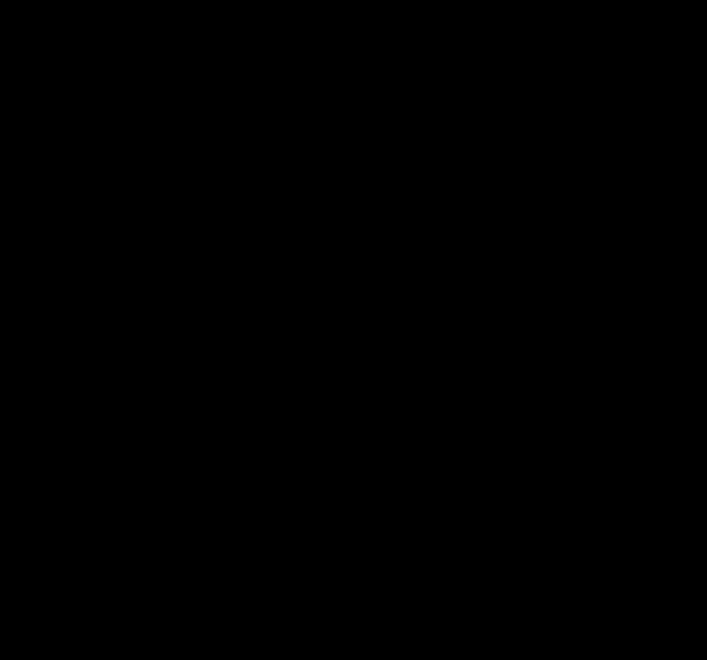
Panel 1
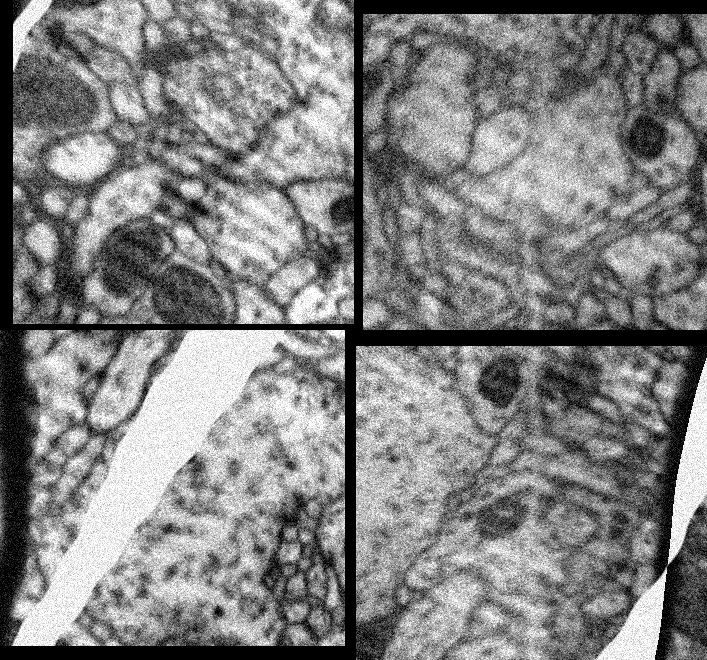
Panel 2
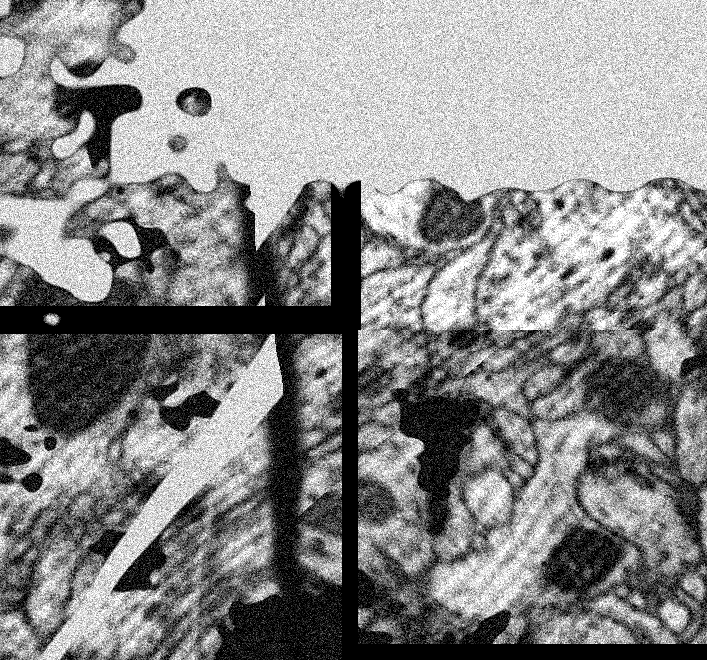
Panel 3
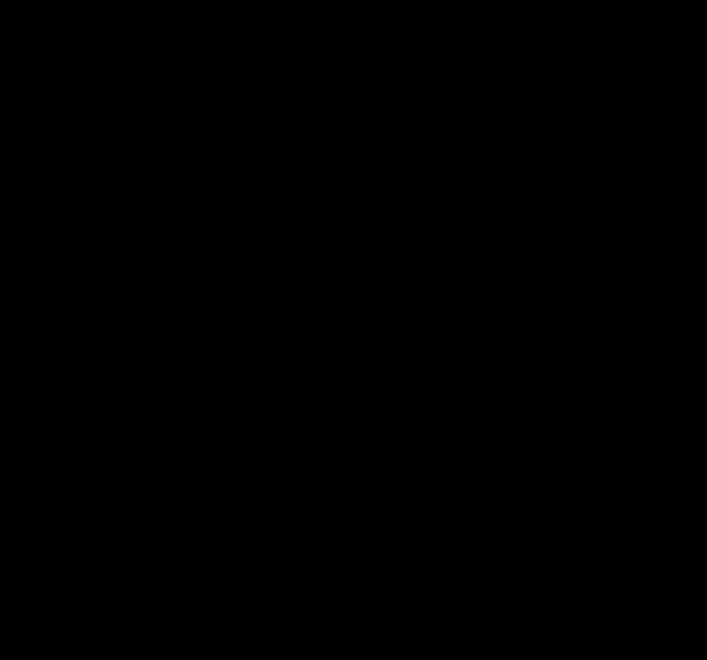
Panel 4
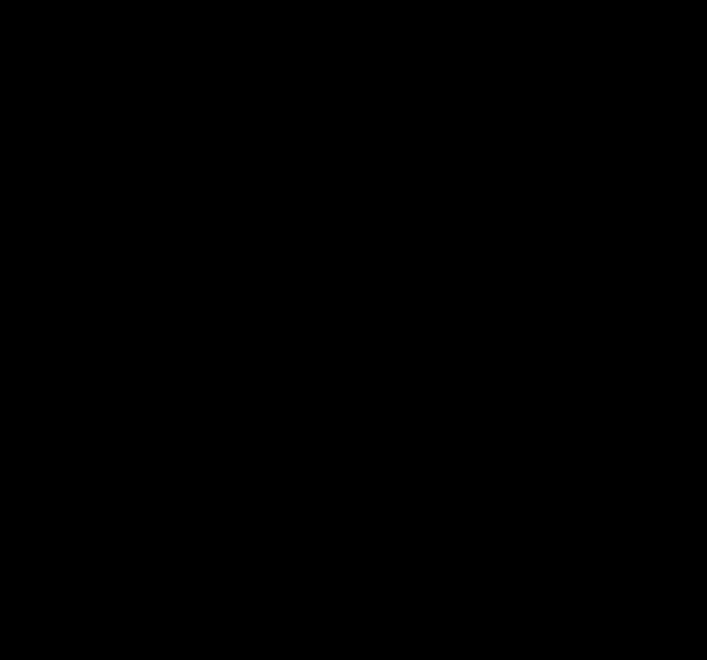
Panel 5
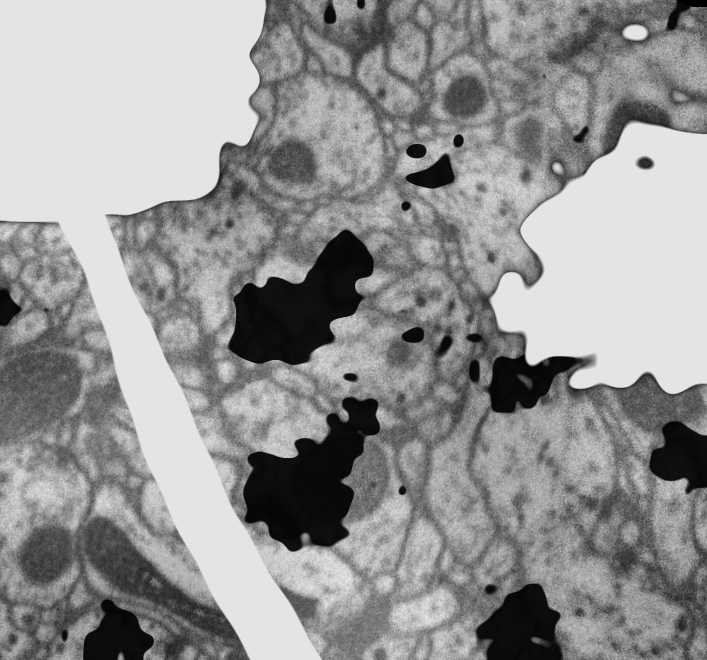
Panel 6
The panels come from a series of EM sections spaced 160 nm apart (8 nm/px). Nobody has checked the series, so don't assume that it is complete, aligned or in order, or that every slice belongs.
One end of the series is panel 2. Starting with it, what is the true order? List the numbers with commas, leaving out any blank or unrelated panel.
2, 3, 6

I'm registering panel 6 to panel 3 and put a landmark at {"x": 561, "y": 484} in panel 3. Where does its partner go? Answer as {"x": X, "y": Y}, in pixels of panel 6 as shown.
{"x": 104, "y": 479}

